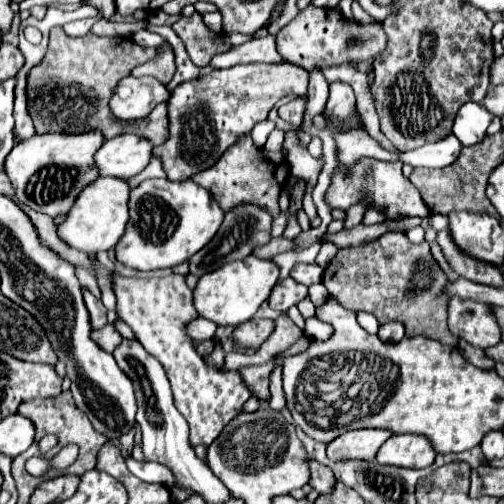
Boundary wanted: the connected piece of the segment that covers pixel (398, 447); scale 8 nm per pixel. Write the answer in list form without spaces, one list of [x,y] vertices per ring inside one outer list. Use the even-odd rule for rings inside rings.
[[[394,434],[378,450],[376,462],[404,466],[404,468],[428,468],[436,458],[436,450],[426,436],[420,434]]]

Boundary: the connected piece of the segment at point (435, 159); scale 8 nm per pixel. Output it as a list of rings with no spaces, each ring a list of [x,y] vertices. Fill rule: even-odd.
[[[450,134],[438,142],[432,142],[432,144],[426,144],[422,148],[416,148],[408,154],[400,154],[398,158],[410,166],[424,166],[424,168],[444,168],[444,166],[450,166],[458,154],[462,150],[462,144],[460,140]]]

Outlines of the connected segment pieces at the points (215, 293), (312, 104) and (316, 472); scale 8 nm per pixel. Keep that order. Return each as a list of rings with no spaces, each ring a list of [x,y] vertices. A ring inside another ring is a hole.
[[[254,254],[246,256],[244,260],[228,262],[198,280],[198,286],[194,290],[194,306],[202,318],[208,318],[218,326],[242,324],[256,314],[264,300],[268,300],[272,288],[278,282],[278,272],[280,270],[272,260],[264,260]]]
[[[312,70],[310,72],[310,86],[308,86],[308,106],[306,106],[306,116],[304,124],[312,124],[312,118],[322,114],[326,100],[328,100],[328,82],[322,74],[322,70]]]
[[[310,460],[310,470],[312,470],[312,482],[310,486],[318,492],[318,494],[330,494],[334,490],[336,478],[332,474],[332,470],[328,470],[328,466]]]

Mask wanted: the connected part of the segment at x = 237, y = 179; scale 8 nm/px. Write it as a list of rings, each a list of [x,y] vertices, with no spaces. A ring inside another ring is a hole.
[[[250,132],[242,134],[240,140],[234,146],[230,146],[212,168],[192,176],[192,180],[196,184],[206,188],[216,198],[216,202],[220,204],[220,208],[224,212],[228,212],[236,206],[242,206],[242,204],[254,204],[258,208],[268,210],[268,214],[272,214],[272,218],[276,218],[280,214],[278,196],[280,196],[280,190],[284,188],[286,178],[288,178],[288,162],[284,158],[278,158],[274,164],[270,160],[268,152],[264,152],[262,148],[258,148],[252,142]]]

